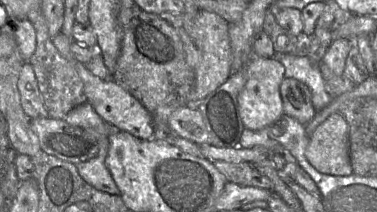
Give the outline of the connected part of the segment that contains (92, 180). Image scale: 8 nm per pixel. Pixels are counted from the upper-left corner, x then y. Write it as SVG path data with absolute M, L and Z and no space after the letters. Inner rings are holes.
M105 139L102 141L98 154L77 164L77 170L80 176L94 188L112 195L120 195L120 190L105 165L107 152L108 139Z

